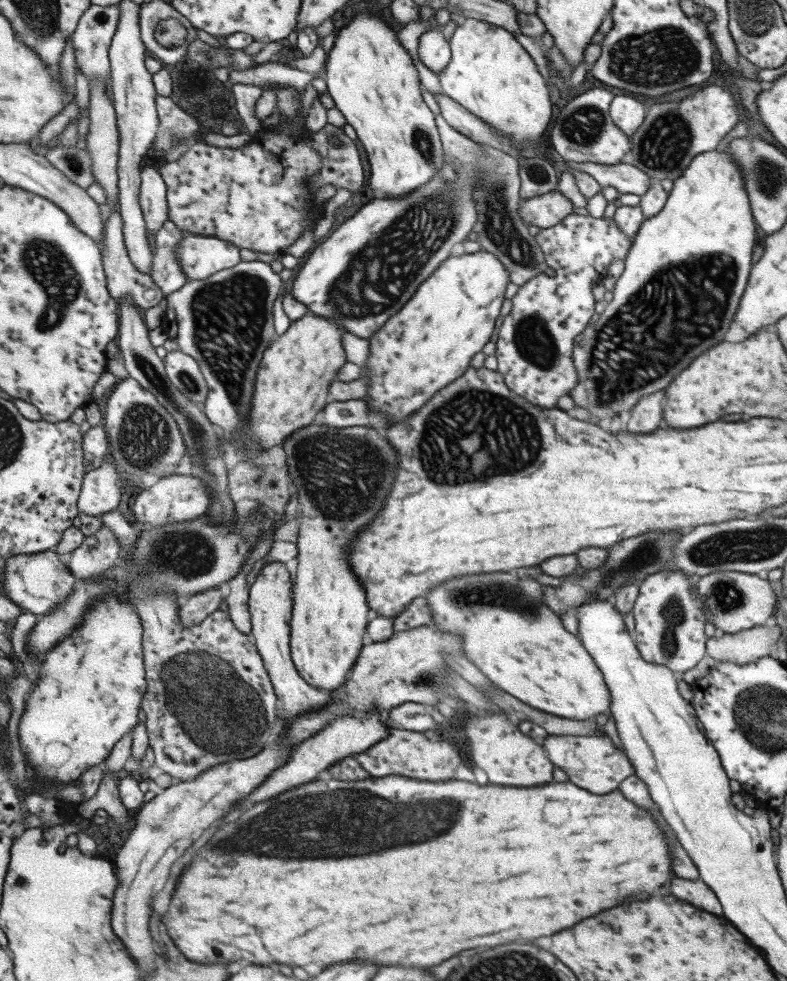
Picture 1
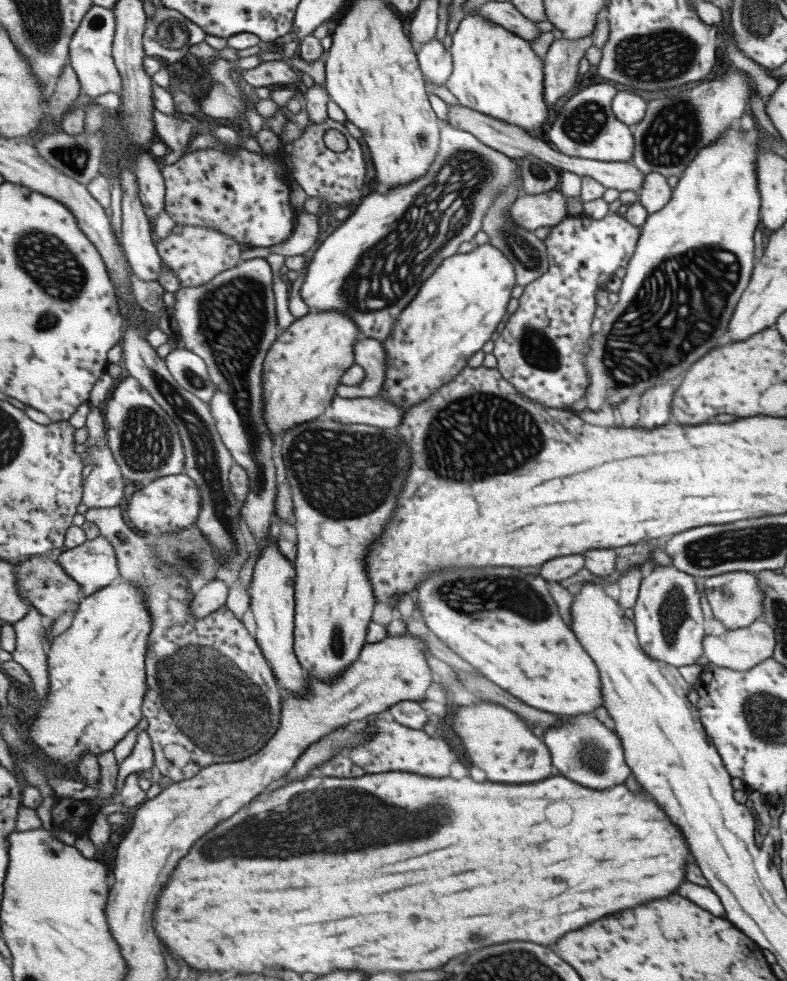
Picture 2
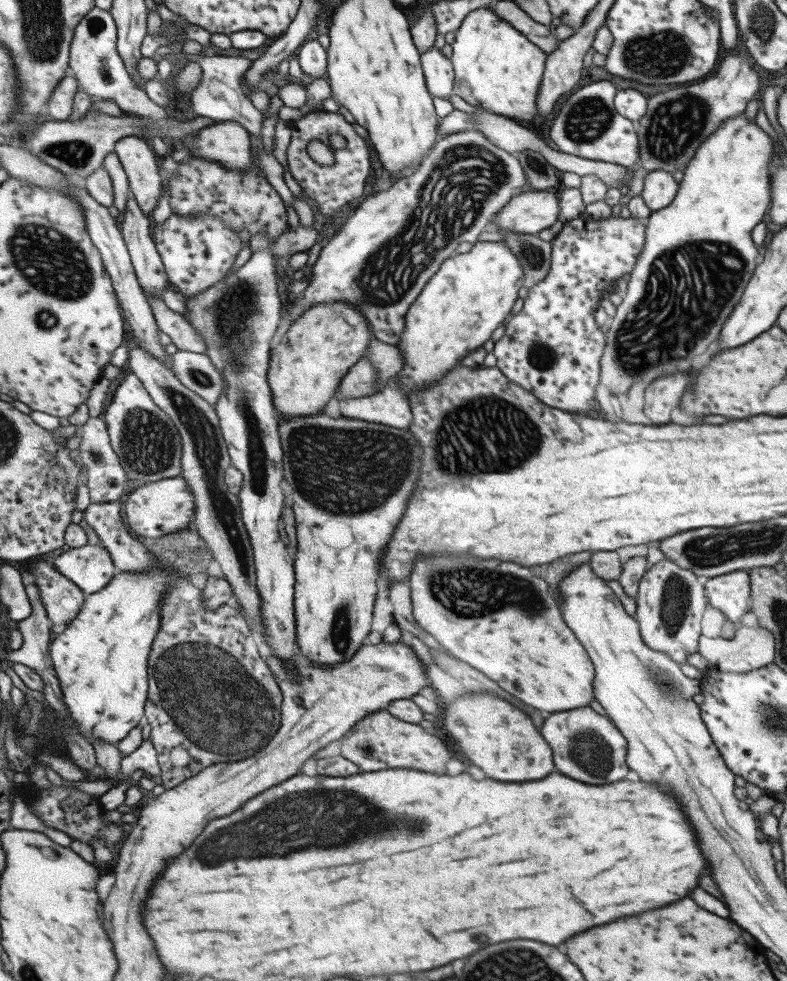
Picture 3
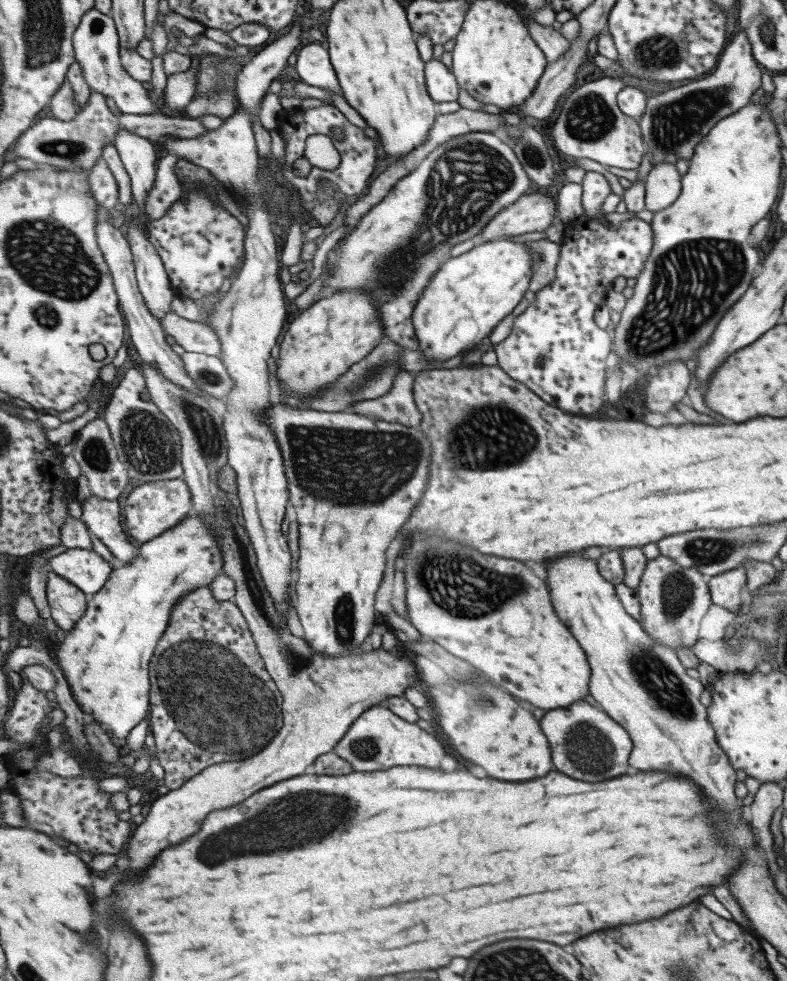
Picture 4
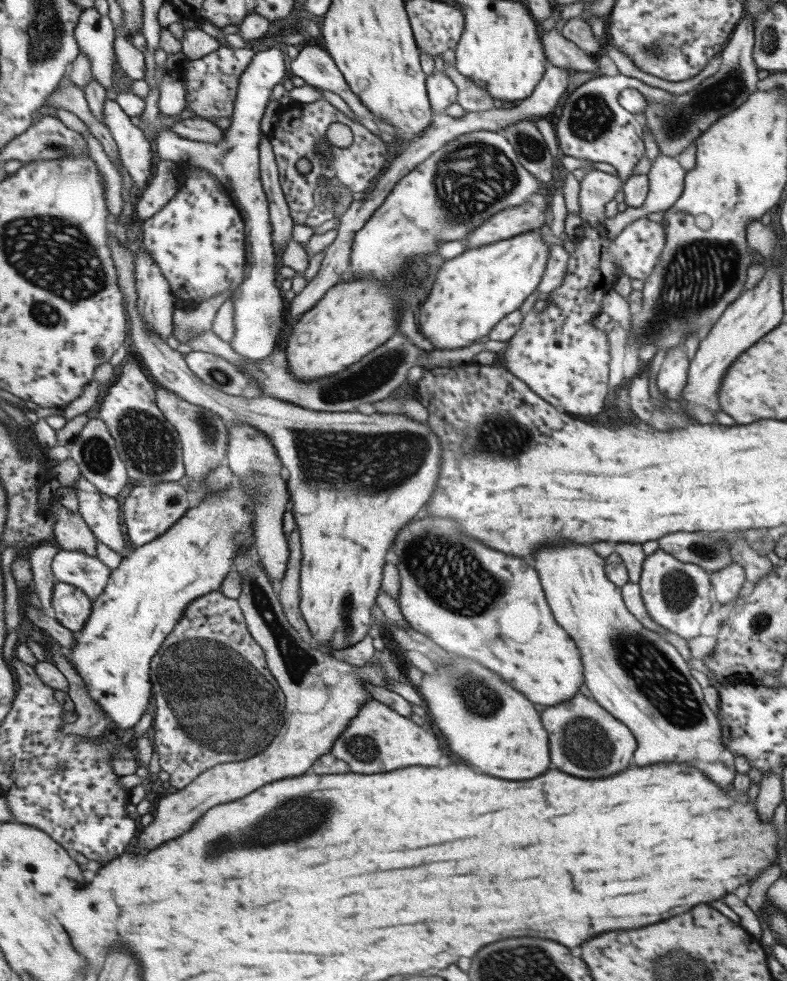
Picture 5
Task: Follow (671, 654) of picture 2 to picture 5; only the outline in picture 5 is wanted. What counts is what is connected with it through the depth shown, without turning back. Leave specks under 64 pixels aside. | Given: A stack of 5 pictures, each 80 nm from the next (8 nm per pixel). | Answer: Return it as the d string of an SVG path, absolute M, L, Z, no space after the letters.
M658 548L642 560L637 583L645 610L653 622L686 642L698 635L699 625L711 606L708 599L711 583L707 572L698 564L679 562L671 553Z

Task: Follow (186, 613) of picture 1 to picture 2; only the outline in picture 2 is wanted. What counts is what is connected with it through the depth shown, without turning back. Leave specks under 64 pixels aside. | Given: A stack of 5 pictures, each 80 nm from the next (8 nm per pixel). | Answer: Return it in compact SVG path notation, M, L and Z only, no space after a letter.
M213 579L207 582L192 600L192 609L196 617L206 617L219 610L228 601L230 586L223 580Z

